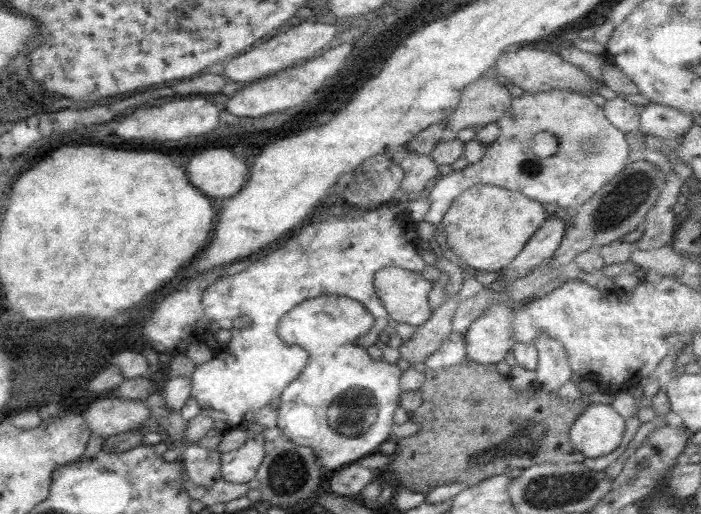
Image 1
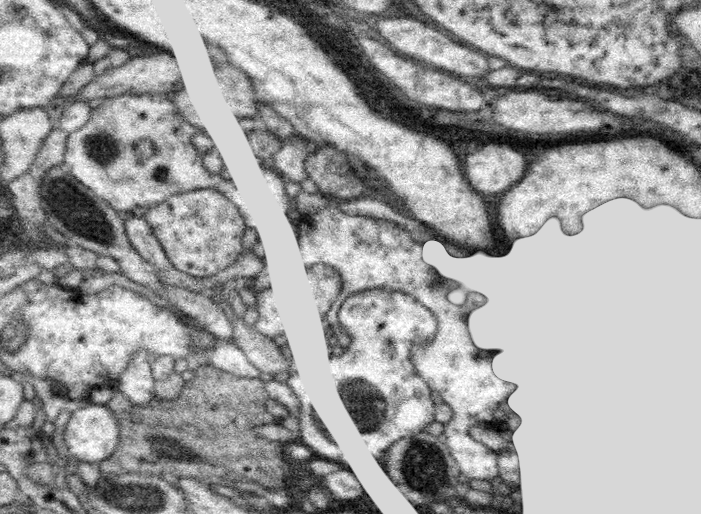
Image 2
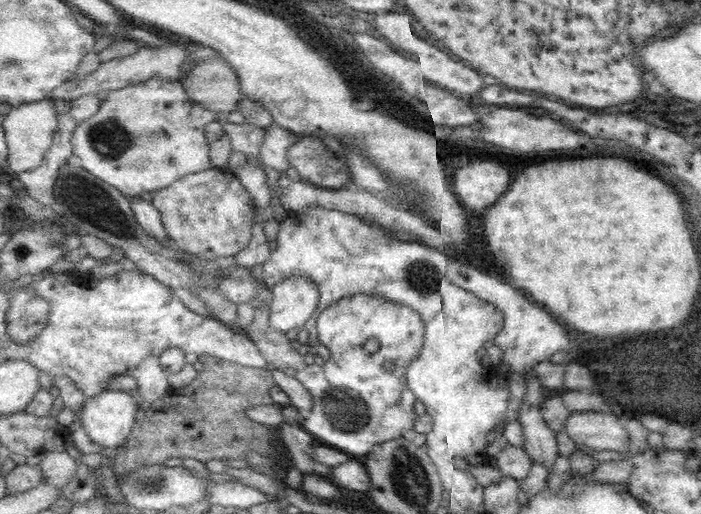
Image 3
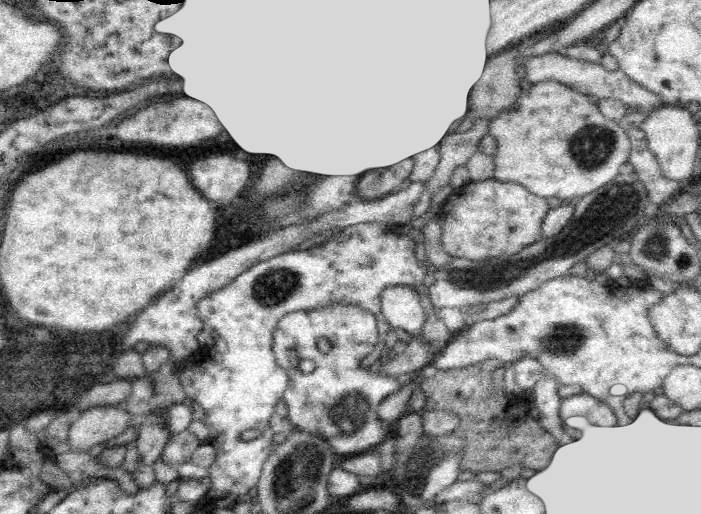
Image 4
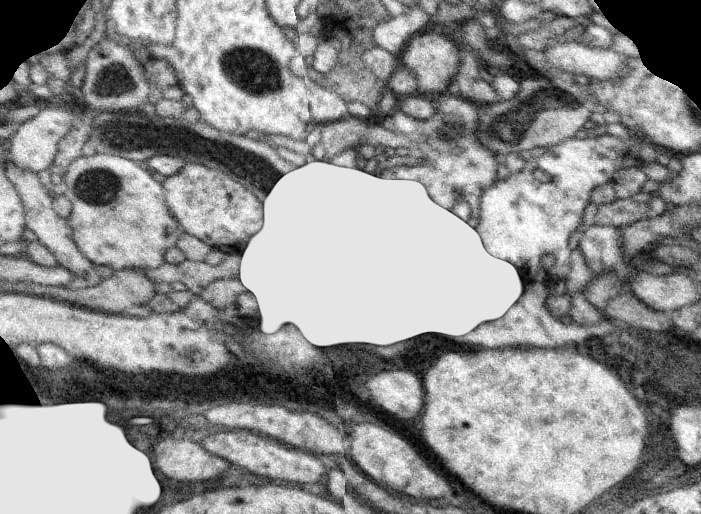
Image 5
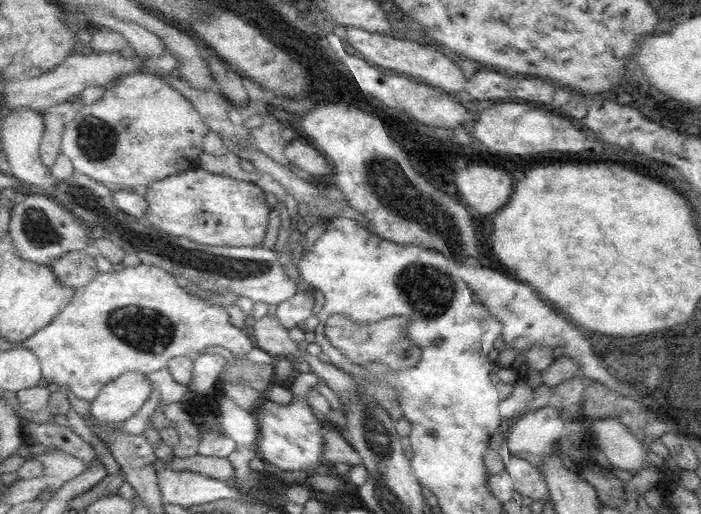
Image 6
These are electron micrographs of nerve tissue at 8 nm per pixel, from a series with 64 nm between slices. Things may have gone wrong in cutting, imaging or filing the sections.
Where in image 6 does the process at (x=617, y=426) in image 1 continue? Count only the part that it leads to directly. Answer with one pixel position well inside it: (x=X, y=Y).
(x=119, y=401)

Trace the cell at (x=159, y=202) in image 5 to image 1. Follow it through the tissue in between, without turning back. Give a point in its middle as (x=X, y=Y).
(x=590, y=150)

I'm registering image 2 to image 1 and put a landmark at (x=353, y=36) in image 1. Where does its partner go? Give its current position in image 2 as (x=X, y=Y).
(x=360, y=29)

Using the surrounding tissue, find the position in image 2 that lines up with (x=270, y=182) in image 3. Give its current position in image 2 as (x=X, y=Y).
(x=287, y=190)

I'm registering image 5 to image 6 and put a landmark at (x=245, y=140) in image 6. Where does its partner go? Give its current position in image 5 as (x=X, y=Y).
(x=196, y=276)

